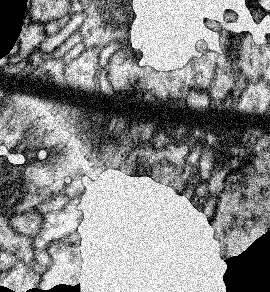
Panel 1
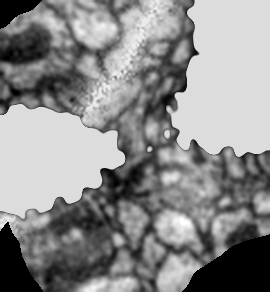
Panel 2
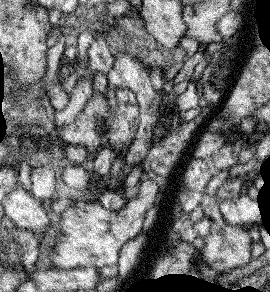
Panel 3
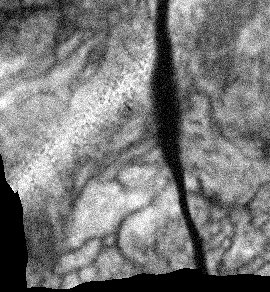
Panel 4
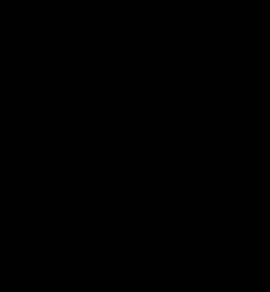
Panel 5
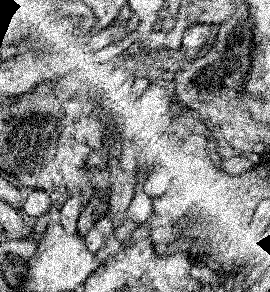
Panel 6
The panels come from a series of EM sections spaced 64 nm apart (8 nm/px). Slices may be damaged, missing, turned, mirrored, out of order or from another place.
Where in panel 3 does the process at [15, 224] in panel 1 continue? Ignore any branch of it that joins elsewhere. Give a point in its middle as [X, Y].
[229, 24]

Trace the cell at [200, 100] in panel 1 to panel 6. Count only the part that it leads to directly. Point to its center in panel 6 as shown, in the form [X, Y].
[93, 242]

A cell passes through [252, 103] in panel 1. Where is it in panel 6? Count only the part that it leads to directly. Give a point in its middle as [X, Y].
[39, 203]

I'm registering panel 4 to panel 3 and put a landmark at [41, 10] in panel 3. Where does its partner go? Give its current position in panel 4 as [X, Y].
[53, 4]

